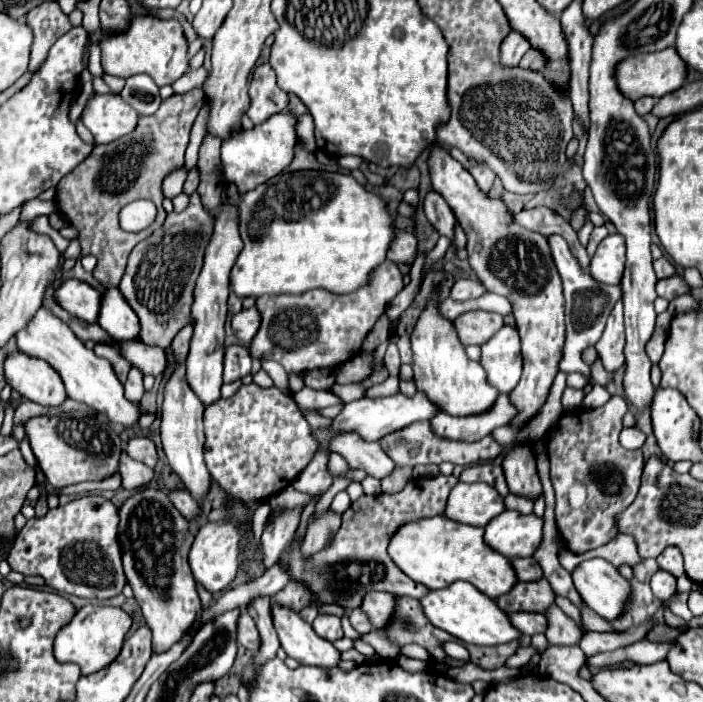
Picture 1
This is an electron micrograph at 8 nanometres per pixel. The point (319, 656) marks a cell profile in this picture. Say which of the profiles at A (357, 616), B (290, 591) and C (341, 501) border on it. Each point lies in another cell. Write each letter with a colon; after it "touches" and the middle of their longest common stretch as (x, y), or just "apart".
A: apart
B: touches (287, 607)
C: apart

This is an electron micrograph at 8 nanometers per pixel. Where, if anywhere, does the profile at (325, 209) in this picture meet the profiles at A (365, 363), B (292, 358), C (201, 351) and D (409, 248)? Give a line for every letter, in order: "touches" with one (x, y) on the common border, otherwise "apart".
A: apart
B: touches (325, 289)
C: touches (241, 248)
D: touches (390, 243)

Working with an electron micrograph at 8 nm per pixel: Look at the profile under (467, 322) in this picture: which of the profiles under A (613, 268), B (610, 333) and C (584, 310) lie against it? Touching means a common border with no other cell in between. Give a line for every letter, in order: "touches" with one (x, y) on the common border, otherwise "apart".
A: apart
B: apart
C: apart

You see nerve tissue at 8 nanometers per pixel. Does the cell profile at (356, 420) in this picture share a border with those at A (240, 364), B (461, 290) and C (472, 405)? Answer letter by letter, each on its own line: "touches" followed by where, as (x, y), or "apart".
A: apart
B: apart
C: touches (428, 399)

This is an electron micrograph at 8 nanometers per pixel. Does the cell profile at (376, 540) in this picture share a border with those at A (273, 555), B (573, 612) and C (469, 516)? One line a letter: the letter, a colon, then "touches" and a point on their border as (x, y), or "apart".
A: touches (284, 551)
B: apart
C: touches (448, 497)

